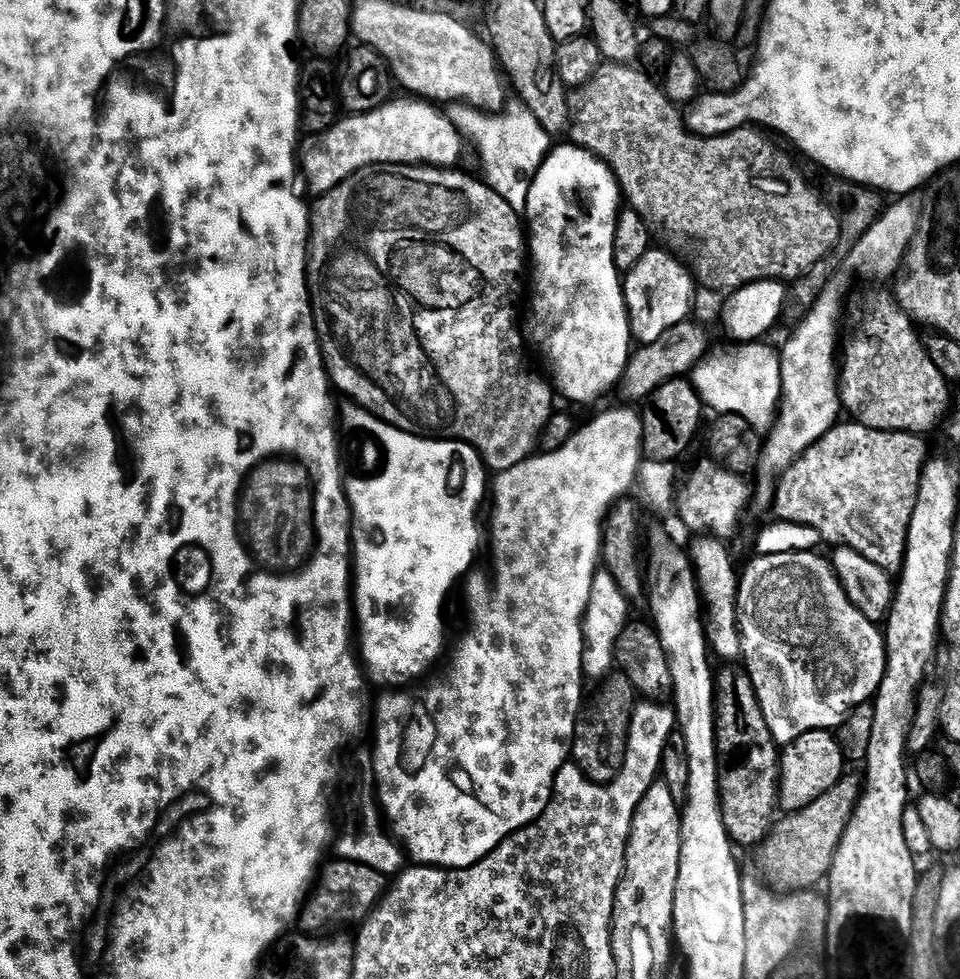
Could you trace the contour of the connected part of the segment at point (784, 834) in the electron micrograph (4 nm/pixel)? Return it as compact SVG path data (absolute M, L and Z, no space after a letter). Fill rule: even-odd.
M845 774L832 789L826 791L826 794L822 794L816 801L810 802L808 806L800 811L793 811L791 814L785 815L785 820L780 825L777 823L771 829L758 848L761 860L759 860L759 863L763 866L763 869L766 868L774 874L780 883L788 887L786 888L788 890L808 890L816 886L814 884L818 883L820 879L823 881L832 869L835 854L840 848L843 834L847 830L852 815L855 814L861 795L861 777L859 780L856 776Z

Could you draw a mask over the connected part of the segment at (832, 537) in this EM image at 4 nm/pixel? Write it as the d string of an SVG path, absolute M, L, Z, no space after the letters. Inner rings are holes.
M862 424L862 434L848 458L848 466L842 458L842 466L834 466L834 474L818 478L814 484L806 484L806 490L814 494L814 520L812 520L812 496L804 502L804 510L800 514L808 514L810 520L804 520L800 526L816 528L825 541L832 544L845 544L846 549L863 556L872 563L880 560L880 556L888 556L888 560L896 560L896 556L905 556L908 545L908 531L911 518L915 512L916 500L919 497L920 478L926 463L930 459L928 448L924 445L925 437L915 432L887 432L874 430Z

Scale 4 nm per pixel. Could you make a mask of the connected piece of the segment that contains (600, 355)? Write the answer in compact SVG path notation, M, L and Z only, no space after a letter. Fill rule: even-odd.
M564 144L561 148L558 148L558 146L553 147L532 184L534 204L535 208L536 206L537 208L536 225L530 228L530 256L534 261L534 288L536 280L537 292L536 297L534 297L534 292L530 300L530 308L532 304L532 317L530 317L529 320L527 317L526 328L530 333L531 343L533 340L533 342L548 355L548 360L552 363L552 372L556 375L554 384L558 389L559 395L563 397L563 399L565 396L566 399L573 400L576 404L592 404L595 400L602 399L623 376L625 379L626 373L630 368L630 361L634 356L634 349L632 350L634 335L628 297L625 295L625 281L622 279L622 271L619 265L616 264L617 221L620 219L622 213L622 205L620 206L620 198L622 200L621 186L619 181L616 180L615 173L609 168L608 164L597 157L595 153L588 151L587 148L577 146L576 144L575 146L572 144Z

